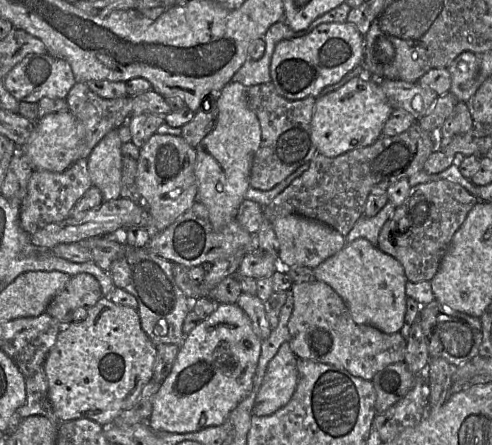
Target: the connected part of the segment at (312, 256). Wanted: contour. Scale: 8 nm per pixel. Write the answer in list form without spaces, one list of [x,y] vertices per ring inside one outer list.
[[[291,214],[279,217],[273,222],[273,228],[279,243],[277,252],[279,266],[305,266],[316,268],[323,261],[340,251],[346,244],[345,236],[322,222]]]

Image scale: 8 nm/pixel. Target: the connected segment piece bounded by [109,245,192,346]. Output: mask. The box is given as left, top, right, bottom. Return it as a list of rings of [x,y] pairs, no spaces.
[[[127,245],[124,254],[112,263],[109,272],[116,287],[128,291],[137,299],[137,311],[141,327],[152,343],[155,346],[159,344],[180,345],[185,336],[182,331],[183,321],[190,311],[192,300],[189,300],[178,288],[173,276],[173,263],[156,255],[146,247],[131,247]]]

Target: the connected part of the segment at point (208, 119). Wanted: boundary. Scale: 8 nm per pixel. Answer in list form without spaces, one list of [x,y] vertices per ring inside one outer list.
[[[219,93],[210,94],[201,103],[194,118],[181,127],[181,135],[186,142],[196,147],[199,142],[212,131],[217,120],[217,98]]]

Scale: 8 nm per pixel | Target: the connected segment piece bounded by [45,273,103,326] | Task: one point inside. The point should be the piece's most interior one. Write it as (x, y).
(82, 291)

